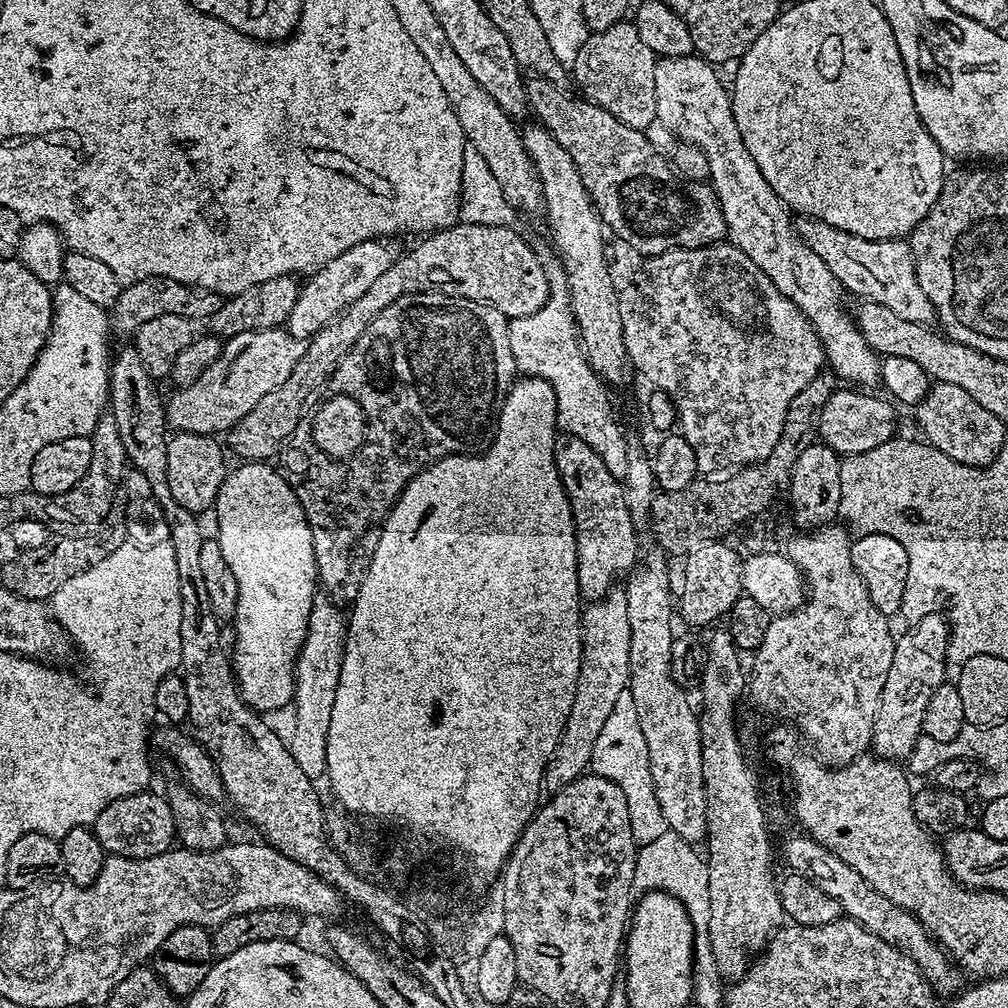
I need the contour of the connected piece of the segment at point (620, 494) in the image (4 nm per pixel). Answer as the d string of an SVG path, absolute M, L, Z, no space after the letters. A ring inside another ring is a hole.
M568 438L556 449L556 469L572 507L576 523L576 565L581 597L591 602L612 591L616 580L627 577L638 563L638 552L632 545L634 525L626 506L623 483L606 470L606 462L586 442Z

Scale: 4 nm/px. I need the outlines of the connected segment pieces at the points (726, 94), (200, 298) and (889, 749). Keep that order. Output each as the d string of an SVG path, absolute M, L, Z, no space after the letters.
M699 54L657 59L654 66L656 118L673 131L677 140L702 150L709 162L711 186L722 206L722 214L728 227L727 239L735 248L742 250L742 254L746 254L746 258L750 258L750 262L754 262L754 266L758 266L758 270L762 270L762 274L766 274L766 278L770 278L770 282L774 282L774 286L778 286L778 290L786 294L786 298L790 298L790 302L794 302L798 310L802 310L802 314L806 314L818 334L821 346L824 347L827 367L849 385L859 386L864 390L875 389L872 387L880 384L880 353L872 349L870 342L866 342L856 325L853 313L844 309L846 289L830 272L830 266L826 266L826 262L822 262L822 258L818 258L818 254L814 254L814 250L806 246L794 220L792 224L794 216L788 205L780 201L778 194L774 194L770 182L766 182L762 170L758 170L758 162L750 158L750 150L746 150L746 142L742 142L738 122L734 122L729 89L720 81L716 72L719 71Z
M147 276L123 285L116 303L110 308L110 324L115 331L117 328L120 332L132 334L143 324L150 322L150 318L158 318L162 314L178 314L193 322L204 322L214 314L214 310L220 308L221 303L222 297L217 292L206 292L193 288L190 284L174 282L174 278Z
M935 612L926 614L918 623L899 633L894 646L894 662L890 662L890 674L886 674L886 686L882 686L882 698L874 722L871 751L884 760L907 761L918 738L924 730L926 706L934 698L934 690L945 683L944 664L948 658L948 620Z

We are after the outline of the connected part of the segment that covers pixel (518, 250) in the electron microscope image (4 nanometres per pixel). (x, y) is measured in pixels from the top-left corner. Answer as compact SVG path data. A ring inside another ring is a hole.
M457 222L451 228L425 235L417 248L401 254L390 270L381 274L370 290L366 290L358 302L351 304L344 315L307 341L308 349L306 354L302 354L298 366L294 366L294 374L290 374L278 390L270 390L270 394L266 394L266 398L262 398L262 402L258 402L258 406L254 406L254 410L250 410L250 414L246 414L246 418L239 420L227 433L227 451L241 456L239 459L244 462L271 461L271 456L275 452L277 455L301 427L300 419L308 403L327 385L352 347L365 339L374 318L378 318L386 306L394 306L398 298L419 292L441 292L490 306L509 320L542 310L548 297L544 260L536 257L535 250L516 230L507 224L494 226Z

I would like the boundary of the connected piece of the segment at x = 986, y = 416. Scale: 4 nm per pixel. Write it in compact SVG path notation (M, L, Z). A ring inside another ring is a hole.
M933 383L928 393L915 405L916 424L921 428L923 439L933 444L942 454L962 462L966 466L984 468L1002 450L1006 438L1006 426L990 410L985 410L962 386Z

